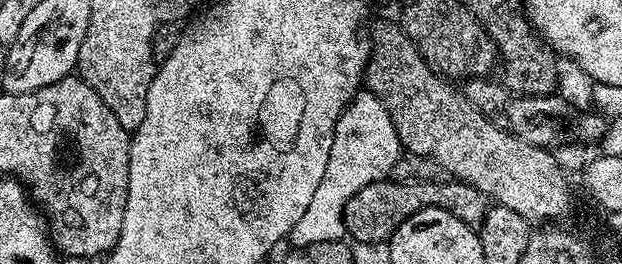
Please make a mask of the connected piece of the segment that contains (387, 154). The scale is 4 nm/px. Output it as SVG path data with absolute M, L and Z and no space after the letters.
M368 89L358 90L353 100L345 106L345 111L333 130L331 157L327 157L327 169L323 169L323 181L319 181L319 189L315 189L315 194L311 197L311 205L307 205L307 213L303 213L303 217L299 217L299 221L295 221L295 225L289 230L288 242L293 242L293 245L312 245L319 241L344 240L347 235L345 230L347 201L351 201L351 197L355 197L359 189L378 183L381 179L390 178L395 161L401 154L403 154L403 148L395 133L393 118L389 116L379 97L372 95Z

